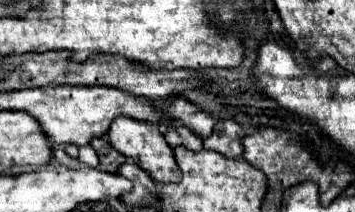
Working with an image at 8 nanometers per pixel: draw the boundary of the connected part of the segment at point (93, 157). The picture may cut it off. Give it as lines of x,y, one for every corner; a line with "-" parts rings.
88,145
88,147
80,147
80,155
78,155
78,159
84,163
84,165
88,165
88,167
98,167
98,155
96,155
96,151

